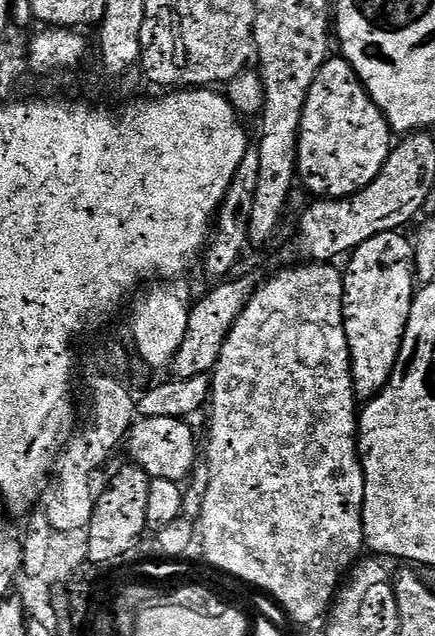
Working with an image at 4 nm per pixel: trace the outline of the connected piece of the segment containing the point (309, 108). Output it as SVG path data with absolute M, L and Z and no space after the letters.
M332 55L314 75L314 83L308 92L306 107L300 124L300 146L296 148L298 177L310 192L320 199L351 197L364 189L382 171L388 153L394 144L394 133L381 109L377 109L364 87L363 81L352 70L352 64L343 56Z

